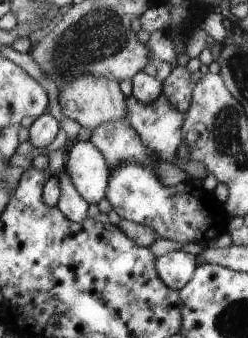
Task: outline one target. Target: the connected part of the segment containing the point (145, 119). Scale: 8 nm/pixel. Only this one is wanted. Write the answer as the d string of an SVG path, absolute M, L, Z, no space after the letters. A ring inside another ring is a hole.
M161 93L161 96L157 100L150 103L143 104L139 100L131 95L127 97L127 116L129 116L128 124L132 130L141 138L141 141L147 149L153 150L157 156L158 161L165 162L165 164L173 164L175 162L175 156L177 156L177 148L181 146L181 142L184 142L183 136L181 136L181 124L183 123L183 114L167 100L167 96Z

